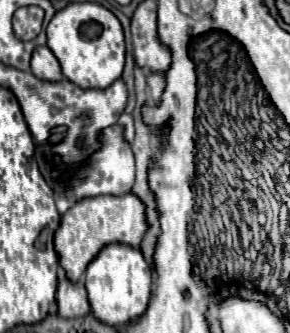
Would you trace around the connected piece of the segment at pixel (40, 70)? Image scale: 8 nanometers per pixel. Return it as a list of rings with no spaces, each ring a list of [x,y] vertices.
[[[37,46],[31,56],[31,72],[39,80],[49,80],[49,82],[59,82],[63,78],[61,66],[53,52],[47,46]]]

